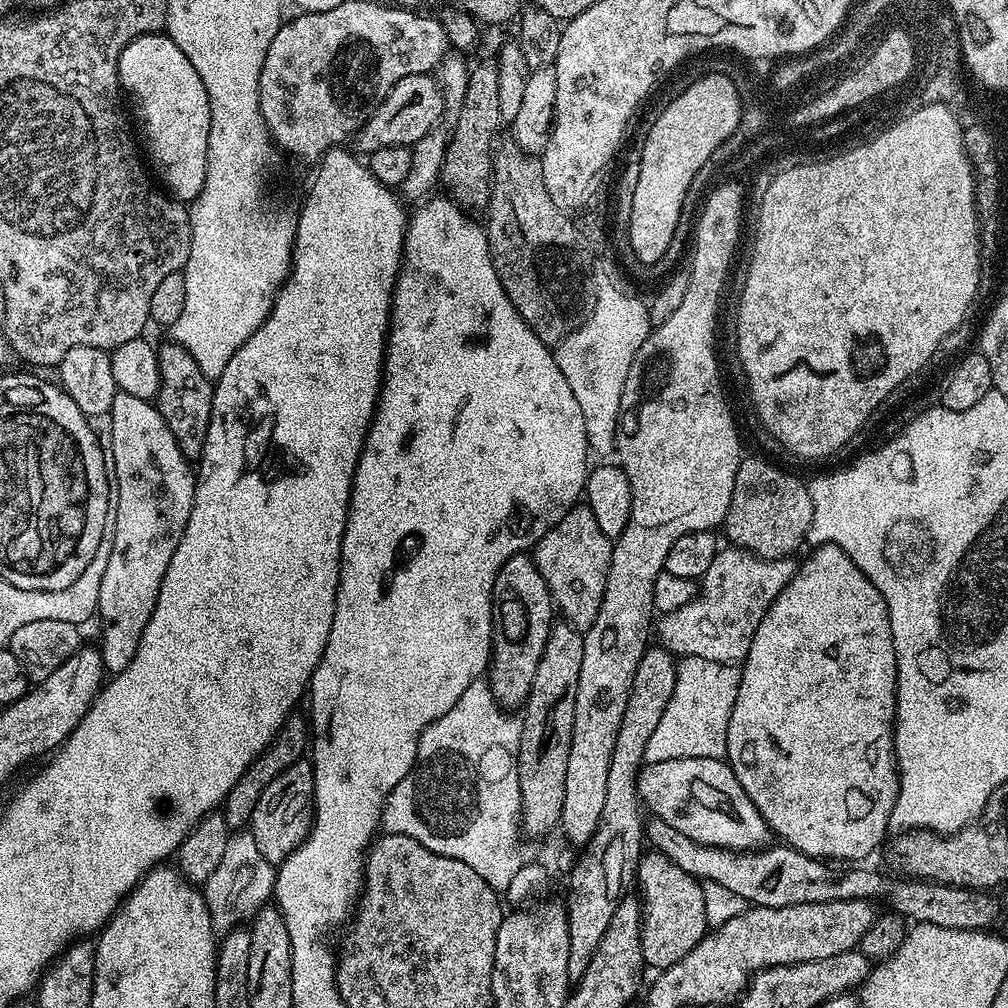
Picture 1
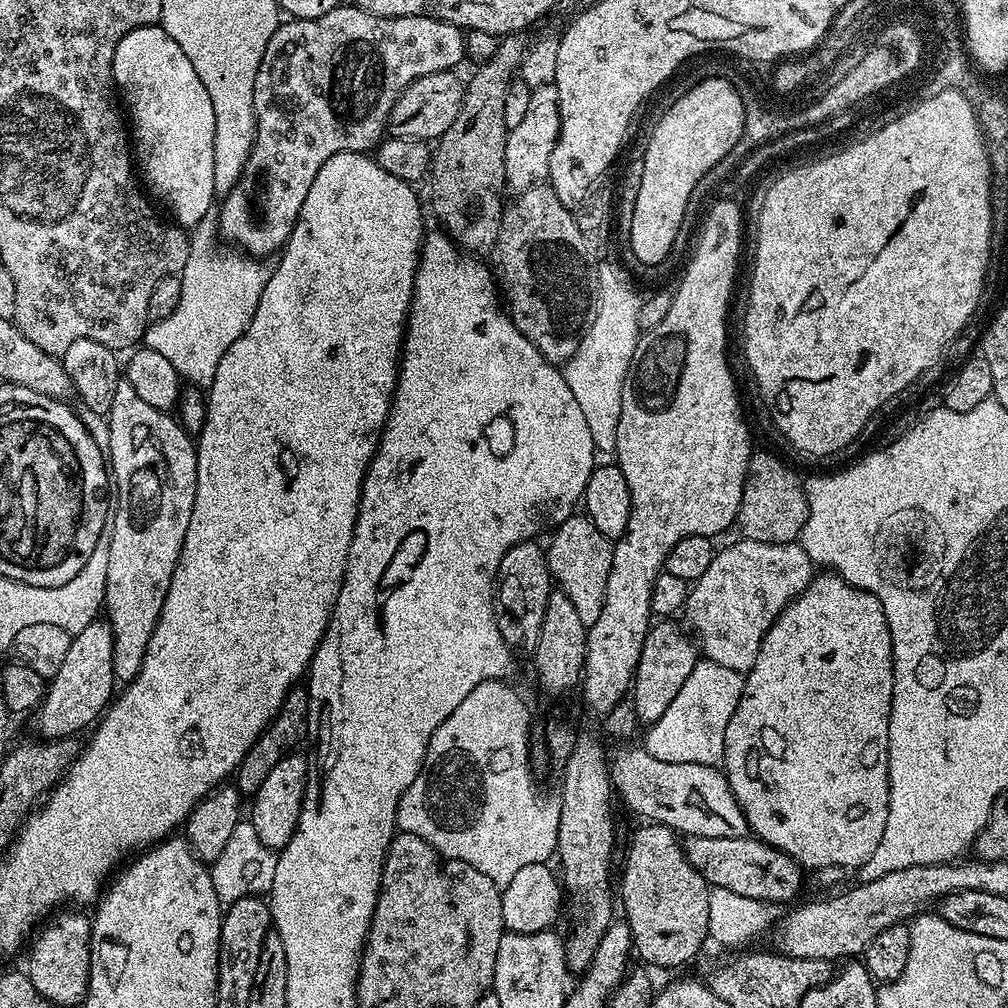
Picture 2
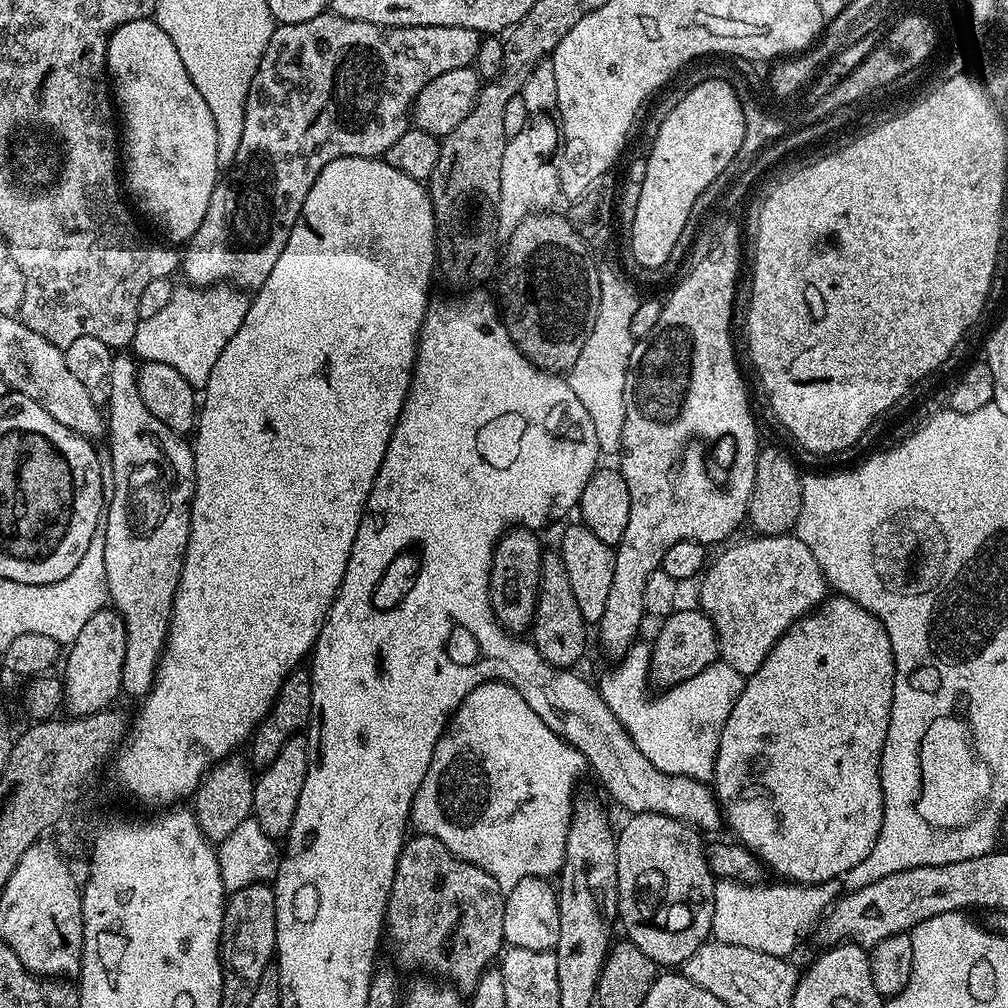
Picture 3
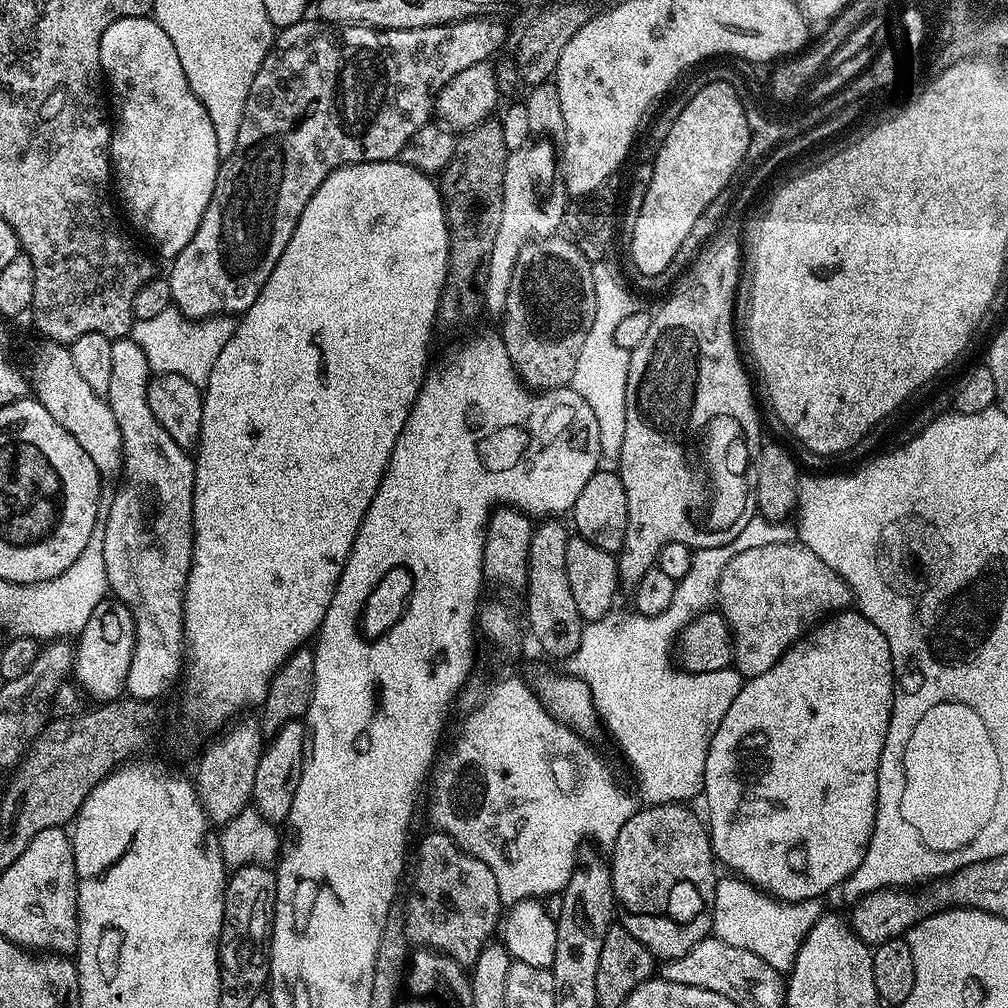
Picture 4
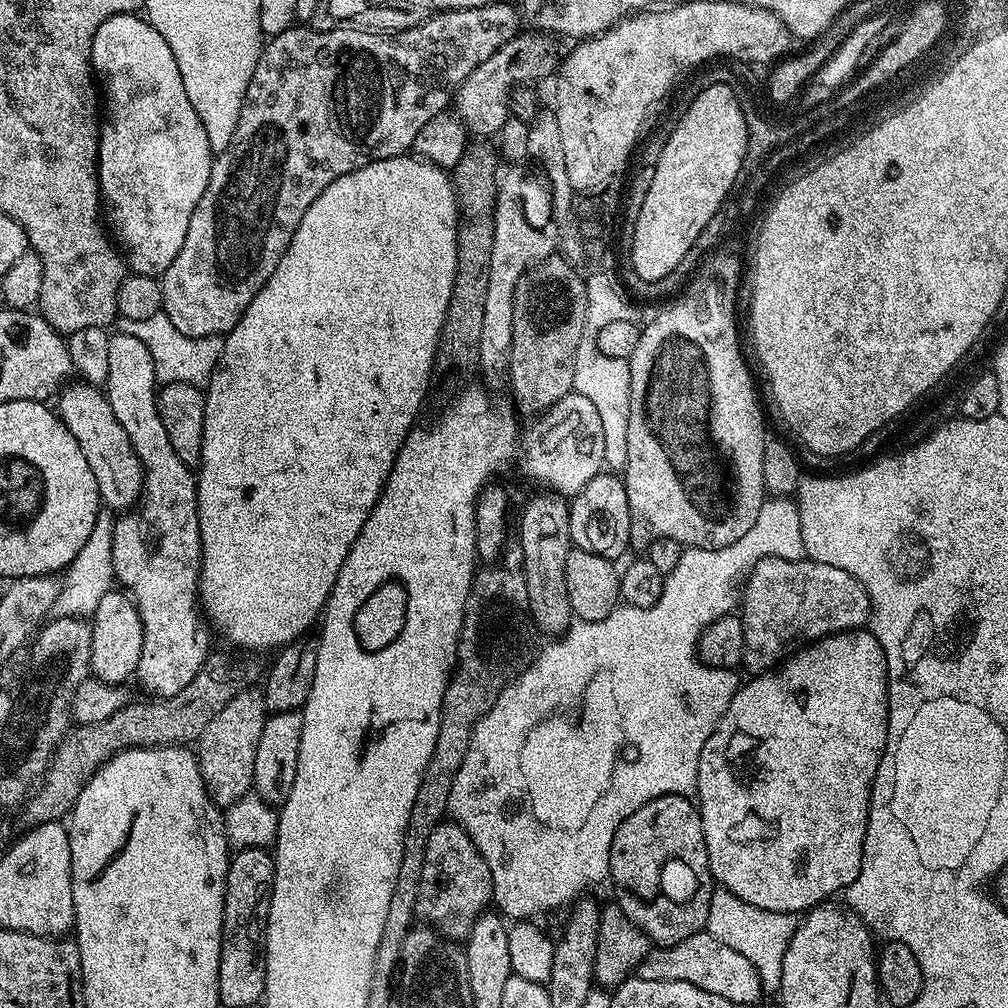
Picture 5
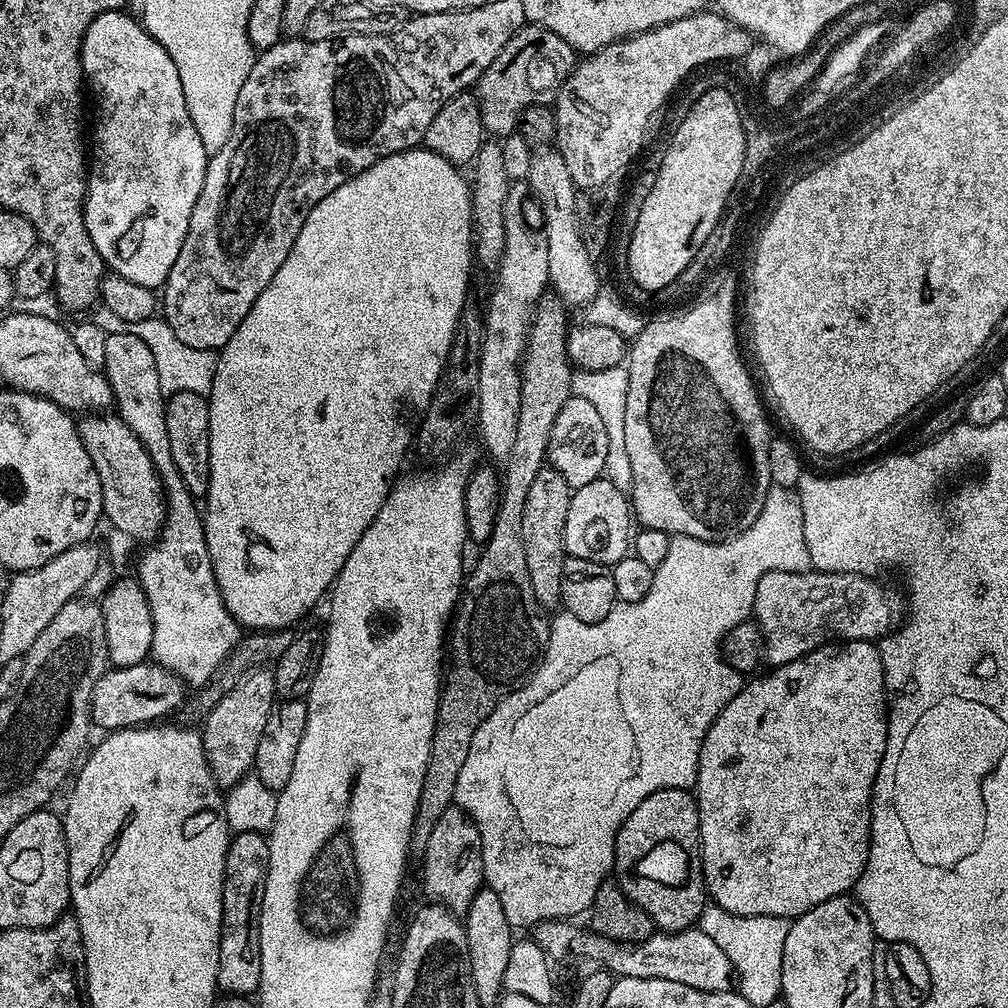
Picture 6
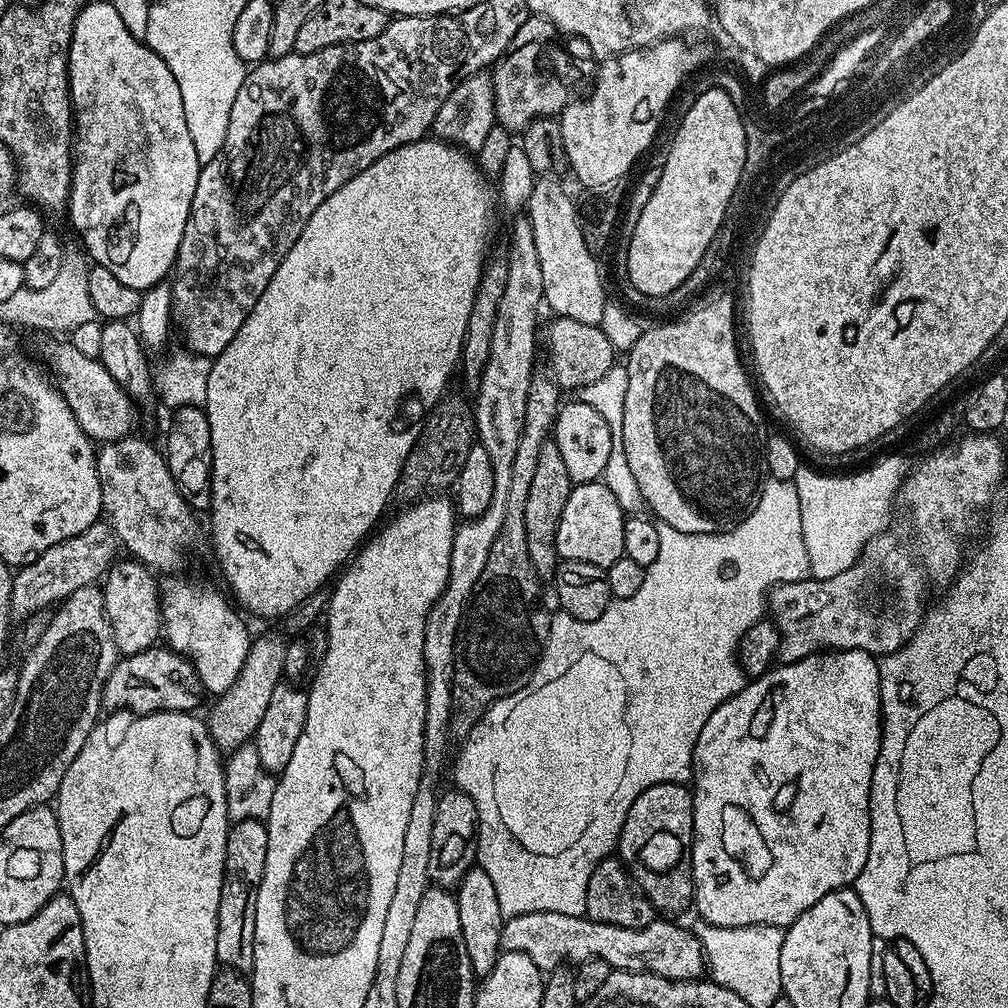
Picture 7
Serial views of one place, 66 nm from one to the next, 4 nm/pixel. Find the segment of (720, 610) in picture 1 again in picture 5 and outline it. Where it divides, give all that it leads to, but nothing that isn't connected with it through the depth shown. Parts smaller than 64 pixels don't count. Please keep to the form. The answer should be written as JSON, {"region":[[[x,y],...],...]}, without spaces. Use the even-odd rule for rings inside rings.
{"region":[[[767,556],[757,562],[752,567],[752,571],[748,573],[742,584],[742,608],[744,604],[744,612],[742,611],[742,619],[744,622],[744,663],[745,669],[749,668],[749,673],[759,674],[769,671],[781,662],[788,659],[794,652],[800,651],[801,648],[816,643],[824,636],[833,634],[843,634],[853,630],[860,630],[869,623],[870,613],[872,610],[872,602],[869,600],[866,590],[858,582],[858,578],[854,578],[850,574],[846,574],[846,570],[838,570],[838,566],[826,566],[826,562],[818,562],[817,560],[809,560],[801,558],[798,560],[787,560],[786,558],[778,558],[777,556]]]}

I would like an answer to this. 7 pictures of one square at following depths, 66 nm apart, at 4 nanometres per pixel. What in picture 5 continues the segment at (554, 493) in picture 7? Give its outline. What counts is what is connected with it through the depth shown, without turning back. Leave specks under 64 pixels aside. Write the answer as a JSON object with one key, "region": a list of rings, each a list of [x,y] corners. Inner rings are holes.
{"region":[[[540,494],[524,508],[520,516],[520,537],[526,594],[530,597],[530,614],[537,633],[556,638],[574,623],[570,594],[566,590],[566,558],[573,550],[570,538],[569,501],[555,494]]]}

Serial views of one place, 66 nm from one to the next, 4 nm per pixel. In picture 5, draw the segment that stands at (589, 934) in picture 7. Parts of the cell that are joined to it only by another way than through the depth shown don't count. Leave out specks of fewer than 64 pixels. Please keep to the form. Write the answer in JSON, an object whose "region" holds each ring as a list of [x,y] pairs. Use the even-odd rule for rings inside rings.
{"region":[[[707,930],[686,938],[686,942],[653,947],[634,972],[641,980],[690,982],[690,986],[710,990],[710,994],[730,998],[730,1002],[738,1002],[742,1006],[756,1004],[760,996],[765,995],[758,970],[754,970],[754,966],[750,966],[750,962],[738,954],[738,950],[718,942],[718,938],[711,936]]]}

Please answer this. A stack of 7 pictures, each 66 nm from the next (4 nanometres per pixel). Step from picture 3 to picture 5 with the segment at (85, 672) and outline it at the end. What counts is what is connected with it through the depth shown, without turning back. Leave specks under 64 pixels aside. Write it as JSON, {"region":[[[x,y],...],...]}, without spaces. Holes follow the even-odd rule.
{"region":[[[113,590],[98,602],[98,610],[90,617],[91,675],[103,683],[127,685],[136,675],[138,658],[142,658],[142,618],[131,596],[123,590]]]}

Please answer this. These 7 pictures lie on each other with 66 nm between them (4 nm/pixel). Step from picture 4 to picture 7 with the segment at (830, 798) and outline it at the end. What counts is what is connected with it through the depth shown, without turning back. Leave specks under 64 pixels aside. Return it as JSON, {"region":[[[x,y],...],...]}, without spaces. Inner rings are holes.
{"region":[[[841,648],[839,650],[825,650],[817,652],[814,656],[807,656],[793,664],[781,663],[773,667],[762,676],[755,677],[751,682],[745,683],[744,688],[734,698],[722,702],[710,718],[706,718],[706,726],[702,726],[702,734],[698,734],[696,749],[692,755],[692,779],[690,791],[692,793],[692,809],[694,810],[694,838],[692,839],[692,883],[696,886],[694,897],[694,912],[699,919],[707,924],[733,928],[734,926],[774,926],[775,928],[787,929],[789,924],[794,923],[814,902],[826,898],[826,894],[836,892],[839,888],[846,888],[855,885],[858,874],[862,874],[862,866],[866,866],[866,858],[870,854],[870,834],[872,823],[870,822],[870,786],[874,778],[874,766],[880,753],[880,737],[882,735],[882,713],[880,711],[880,666],[877,657],[870,652],[863,652],[857,648]]]}

